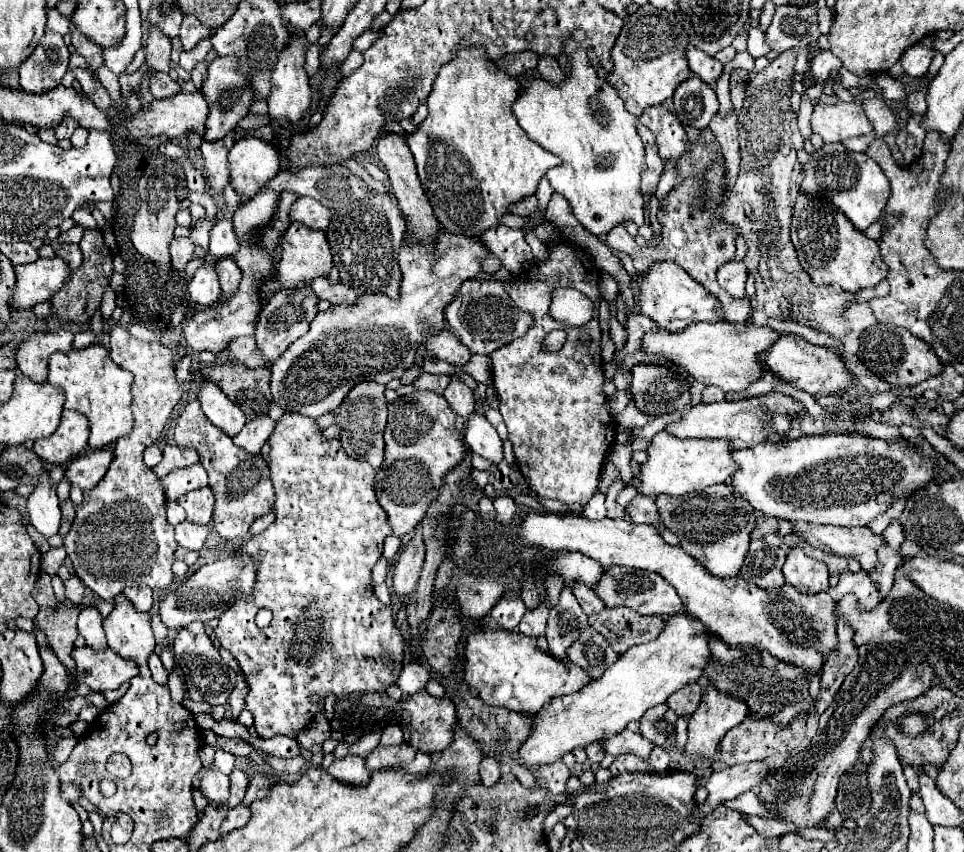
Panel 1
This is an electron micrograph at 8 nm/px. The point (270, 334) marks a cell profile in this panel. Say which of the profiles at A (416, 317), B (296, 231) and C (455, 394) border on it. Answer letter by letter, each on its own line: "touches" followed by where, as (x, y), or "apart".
A: touches (283, 353)
B: touches (292, 291)
C: apart

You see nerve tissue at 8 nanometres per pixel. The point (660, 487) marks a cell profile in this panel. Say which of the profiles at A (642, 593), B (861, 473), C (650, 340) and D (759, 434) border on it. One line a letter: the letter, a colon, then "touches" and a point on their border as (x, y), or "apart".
A: apart
B: touches (734, 463)
C: apart
D: touches (699, 438)

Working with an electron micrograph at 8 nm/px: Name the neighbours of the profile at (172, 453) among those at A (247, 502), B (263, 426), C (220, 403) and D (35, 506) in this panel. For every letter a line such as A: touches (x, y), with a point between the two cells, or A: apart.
A: touches (189, 448)
B: apart
C: apart
D: apart

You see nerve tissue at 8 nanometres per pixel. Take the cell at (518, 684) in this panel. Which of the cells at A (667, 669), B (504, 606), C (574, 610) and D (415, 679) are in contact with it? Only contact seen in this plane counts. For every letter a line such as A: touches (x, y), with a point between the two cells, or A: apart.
A: touches (561, 695)
B: touches (505, 629)
C: touches (556, 657)
D: apart

